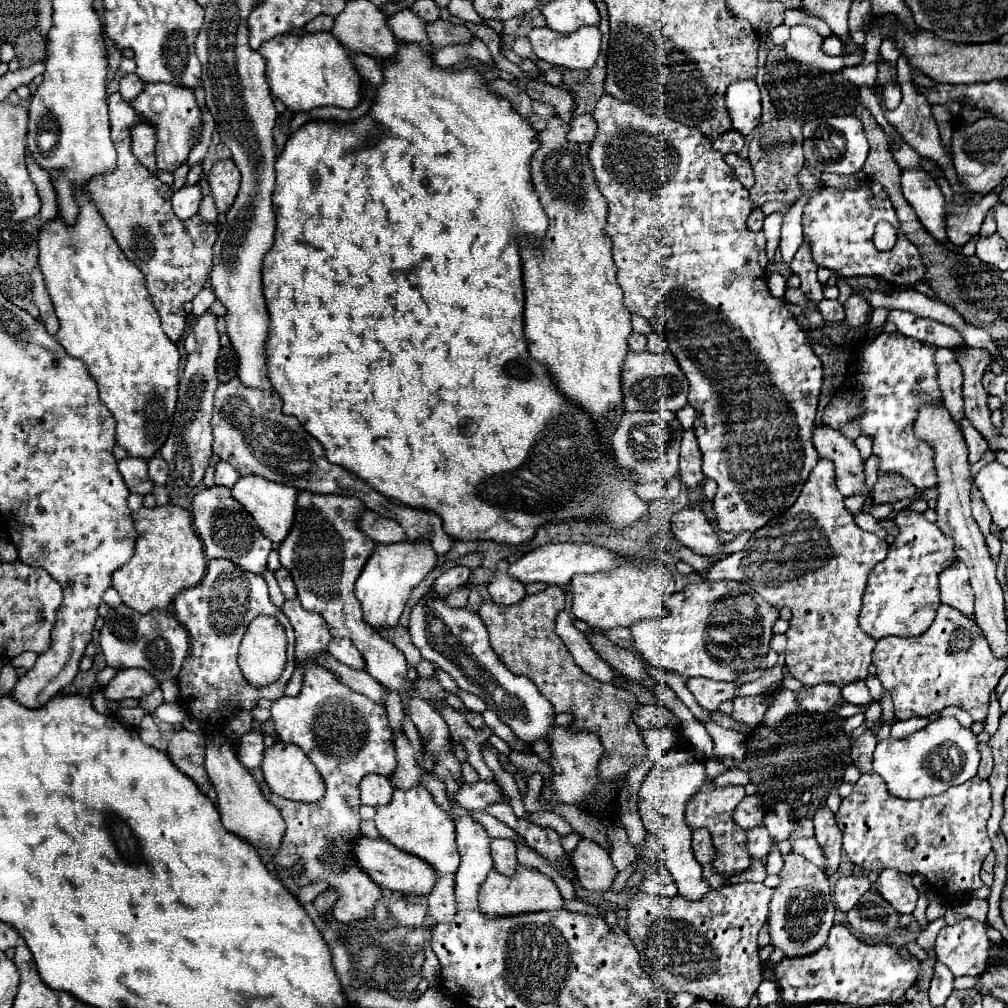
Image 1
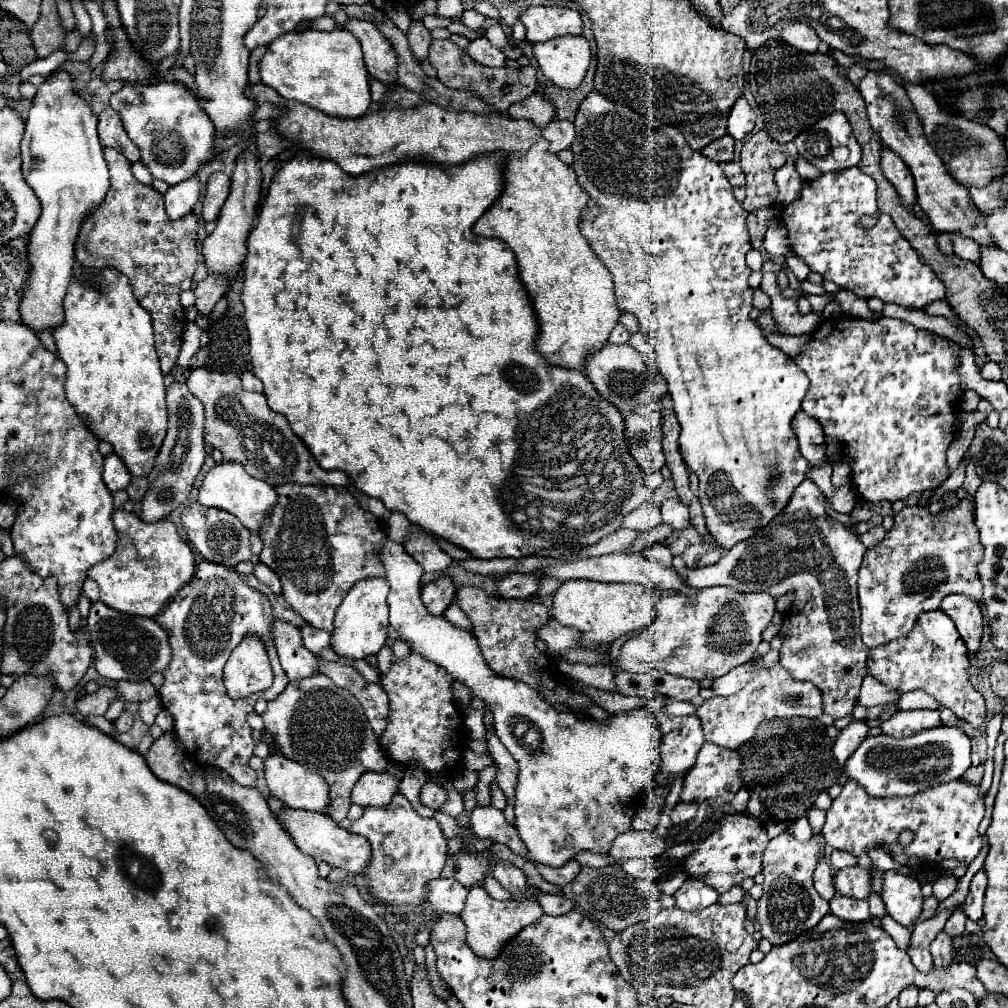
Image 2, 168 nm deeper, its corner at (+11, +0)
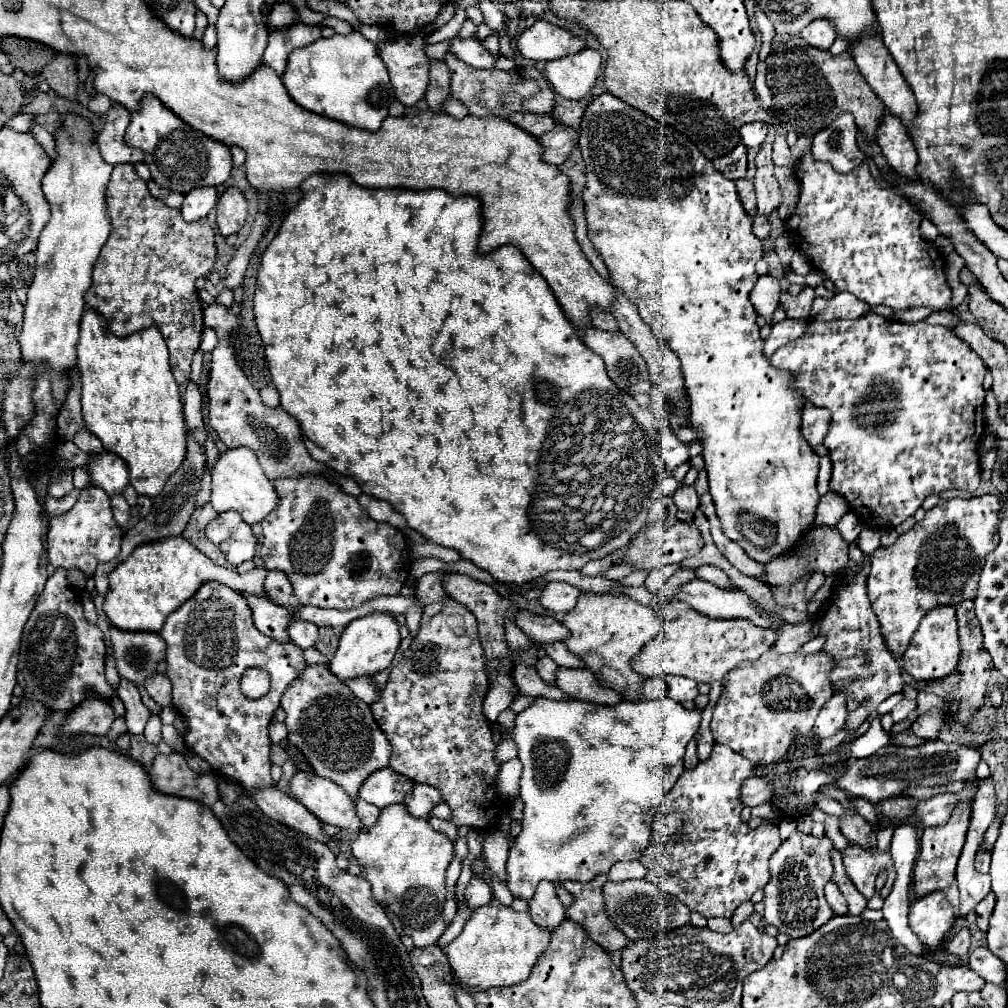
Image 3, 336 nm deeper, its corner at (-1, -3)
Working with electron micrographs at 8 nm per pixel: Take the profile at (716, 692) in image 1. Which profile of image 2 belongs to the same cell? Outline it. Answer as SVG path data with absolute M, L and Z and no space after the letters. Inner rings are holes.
M617 671L615 683L619 687L619 693L623 695L637 695L637 697L649 697L651 693L663 693L675 701L691 701L699 695L699 683L693 679L677 677L665 671L649 671L649 673L627 673Z

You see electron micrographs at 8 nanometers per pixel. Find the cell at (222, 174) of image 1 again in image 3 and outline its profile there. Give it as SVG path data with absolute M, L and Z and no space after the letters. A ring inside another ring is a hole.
M227 188L217 202L217 228L223 238L237 234L247 218L247 200L239 188Z

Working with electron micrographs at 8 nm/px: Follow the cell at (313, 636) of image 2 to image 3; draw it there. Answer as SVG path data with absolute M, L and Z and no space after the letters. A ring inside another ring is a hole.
M291 618L289 620L289 626L287 626L287 634L291 638L293 644L297 644L299 648L311 648L315 646L317 642L317 626L307 622L307 620L301 620L301 618Z

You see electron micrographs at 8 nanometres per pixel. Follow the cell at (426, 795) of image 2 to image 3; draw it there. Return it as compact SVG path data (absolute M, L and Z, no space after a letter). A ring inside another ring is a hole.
M415 784L413 792L409 792L409 796L403 800L403 806L407 808L409 814L419 816L419 818L429 818L429 812L435 804L439 804L439 792L437 788L429 786L429 784Z

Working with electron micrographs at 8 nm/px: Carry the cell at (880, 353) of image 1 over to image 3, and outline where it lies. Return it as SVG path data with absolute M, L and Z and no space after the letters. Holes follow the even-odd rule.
M865 314L861 318L855 320L831 320L831 322L821 322L821 320L811 320L807 324L807 332L785 344L783 348L779 348L773 358L771 364L779 370L787 370L793 374L793 390L799 390L799 394L803 394L803 398L807 398L813 406L819 408L827 408L831 412L831 424L829 430L825 434L825 448L829 450L829 458L833 462L833 480L831 480L831 492L843 496L849 502L851 512L855 512L863 522L867 522L873 528L895 528L897 524L901 524L903 520L907 520L909 516L913 516L917 512L917 508L921 508L923 500L931 494L941 494L945 490L967 490L967 492L975 492L979 488L981 482L981 466L979 466L979 444L977 440L981 440L985 436L985 420L983 420L983 404L985 404L985 390L983 390L983 378L987 374L987 366L985 362L969 348L967 342L959 340L949 328L945 326L929 326L925 322L919 324L903 324L903 322L895 322L895 320L887 320L881 318L877 314ZM885 414L887 422L881 424L877 420L881 420Z

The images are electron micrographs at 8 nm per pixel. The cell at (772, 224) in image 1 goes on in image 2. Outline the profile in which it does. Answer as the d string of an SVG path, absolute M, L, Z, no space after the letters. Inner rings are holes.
M763 272L761 288L771 298L773 319L775 319L781 333L803 335L803 333L813 333L815 331L819 317L815 313L801 317L799 311L797 311L799 297L781 297L781 290L777 284L777 275L775 273Z

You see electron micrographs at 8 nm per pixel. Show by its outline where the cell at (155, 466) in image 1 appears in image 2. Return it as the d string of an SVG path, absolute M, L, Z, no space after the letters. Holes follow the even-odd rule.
M133 477L131 483L129 483L129 487L127 487L129 499L139 501L139 499L145 495L145 491L147 491L147 479L143 479L143 477Z

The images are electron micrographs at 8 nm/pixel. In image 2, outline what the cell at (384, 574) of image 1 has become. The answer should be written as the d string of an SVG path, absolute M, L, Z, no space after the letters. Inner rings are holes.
M369 577L365 581L357 581L357 585L349 589L347 597L343 599L335 615L335 631L331 641L335 653L351 659L365 659L369 655L375 655L385 645L389 631L387 593L389 593L389 583L381 577Z

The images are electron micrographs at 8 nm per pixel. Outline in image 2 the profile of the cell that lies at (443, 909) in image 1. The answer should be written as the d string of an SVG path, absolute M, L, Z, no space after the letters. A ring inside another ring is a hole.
M433 879L427 885L425 905L435 915L461 913L465 899L467 899L467 887L463 887L457 879Z

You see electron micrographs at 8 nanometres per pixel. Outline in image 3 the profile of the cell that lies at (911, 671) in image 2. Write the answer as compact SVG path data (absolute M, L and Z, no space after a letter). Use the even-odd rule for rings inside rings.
M937 606L933 612L921 620L909 648L903 654L905 672L915 680L941 680L949 672L957 670L959 660L959 636L957 636L957 616L953 606Z

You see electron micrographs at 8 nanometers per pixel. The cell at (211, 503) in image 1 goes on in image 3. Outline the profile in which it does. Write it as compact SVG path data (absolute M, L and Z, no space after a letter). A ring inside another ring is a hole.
M223 512L205 528L207 538L221 548L231 566L239 566L245 560L253 560L257 538L251 526L241 520L237 512Z

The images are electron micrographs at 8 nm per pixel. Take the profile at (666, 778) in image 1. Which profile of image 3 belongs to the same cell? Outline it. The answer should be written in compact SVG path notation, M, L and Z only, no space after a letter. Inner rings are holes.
M709 918L707 928L713 932L731 932L733 924L731 924L731 920L725 920L725 918Z

